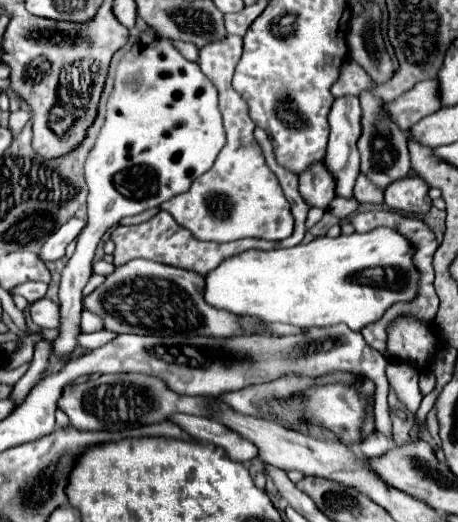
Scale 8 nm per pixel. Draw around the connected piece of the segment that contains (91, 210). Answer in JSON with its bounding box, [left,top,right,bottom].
[42,30,224,380]

